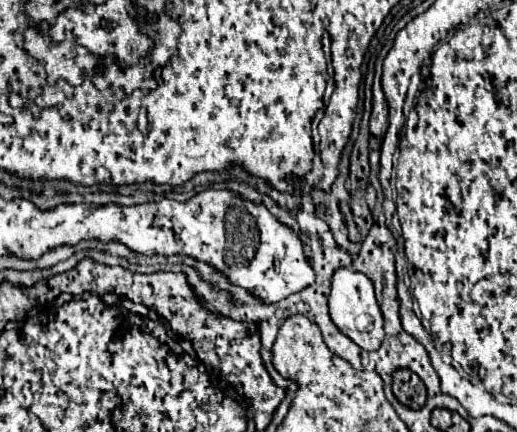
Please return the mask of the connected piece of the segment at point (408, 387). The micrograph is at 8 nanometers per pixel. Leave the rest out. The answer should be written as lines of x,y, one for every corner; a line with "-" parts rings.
400,368
392,374
392,392
394,396
408,408
422,408
424,402
426,402
426,386
424,382
412,372
412,370
406,370
406,368

